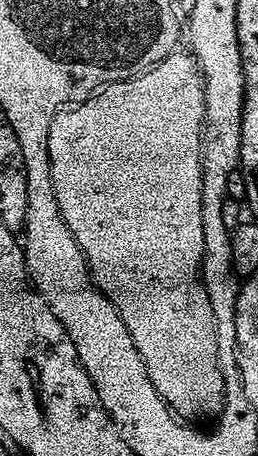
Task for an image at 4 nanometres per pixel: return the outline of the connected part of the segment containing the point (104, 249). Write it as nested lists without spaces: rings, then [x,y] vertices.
[[[172,51],[158,64],[152,64],[143,70],[143,80],[133,78],[131,84],[115,84],[115,88],[109,90],[100,88],[86,100],[60,108],[53,118],[53,126],[49,126],[49,172],[53,174],[53,192],[61,210],[61,218],[65,226],[69,226],[73,238],[77,238],[77,246],[87,260],[91,279],[107,295],[109,302],[113,302],[121,322],[125,322],[125,330],[129,330],[133,346],[137,346],[137,354],[141,354],[141,362],[145,362],[145,370],[149,370],[149,382],[153,382],[157,394],[171,407],[176,417],[199,422],[195,420],[202,416],[215,418],[223,411],[225,370],[219,364],[219,331],[215,329],[213,306],[209,302],[209,294],[203,289],[201,279],[205,230],[199,197],[199,112],[203,112],[203,96],[199,96],[200,70],[194,55],[184,52]]]

